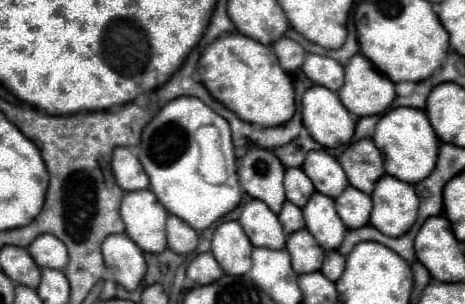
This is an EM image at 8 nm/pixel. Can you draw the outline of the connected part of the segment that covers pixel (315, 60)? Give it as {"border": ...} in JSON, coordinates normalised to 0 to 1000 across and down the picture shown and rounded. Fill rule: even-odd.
{"border":[[[662,181],[649,214],[649,234],[675,280],[705,286],[710,299],[727,299],[740,273],[740,220],[697,181]]]}

